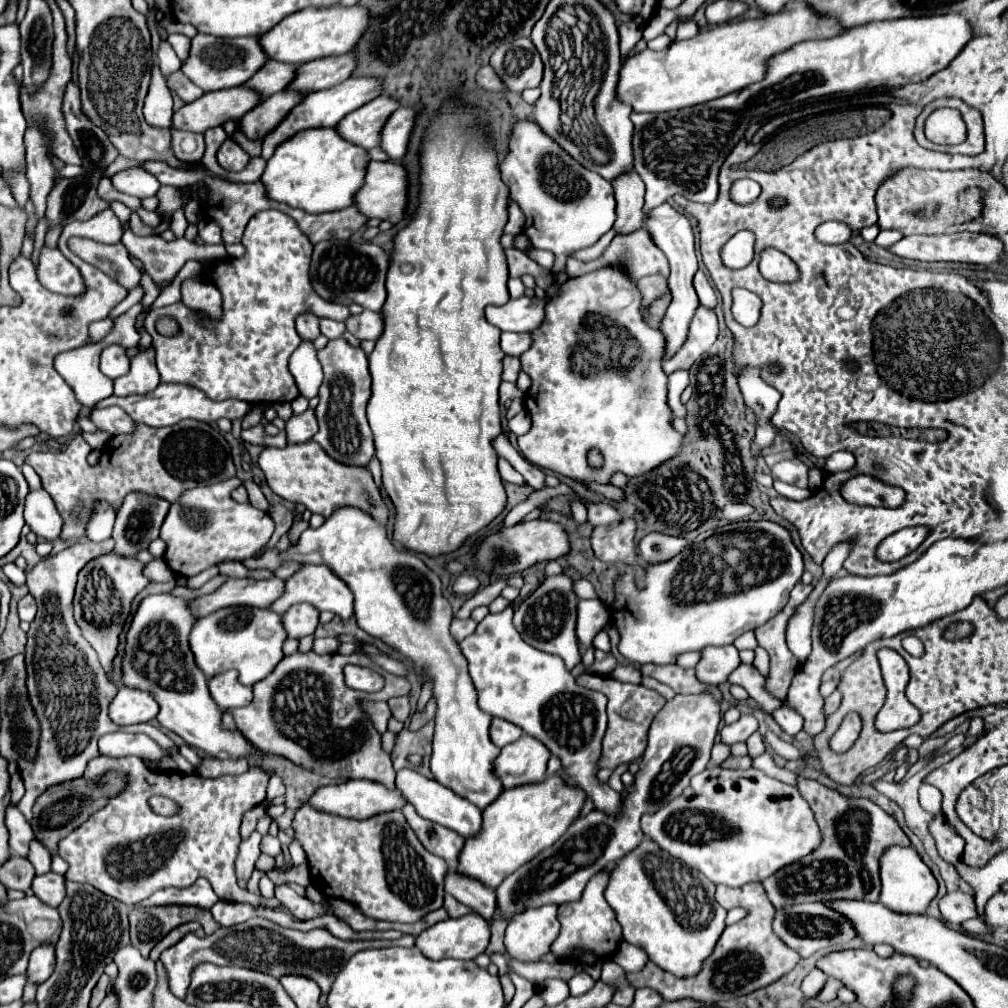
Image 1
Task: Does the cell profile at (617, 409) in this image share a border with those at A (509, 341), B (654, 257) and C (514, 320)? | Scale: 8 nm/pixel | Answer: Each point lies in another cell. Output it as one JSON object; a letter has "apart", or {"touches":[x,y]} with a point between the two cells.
{"A":{"touches":[528,347]},"B":{"touches":[606,267]},"C":{"touches":[542,319]}}

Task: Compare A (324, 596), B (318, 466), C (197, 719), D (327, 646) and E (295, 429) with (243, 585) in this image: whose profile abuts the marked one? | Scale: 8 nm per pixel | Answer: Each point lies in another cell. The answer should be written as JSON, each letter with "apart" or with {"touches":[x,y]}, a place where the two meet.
{"A":{"touches":[279,596]},"B":"apart","C":{"touches":[189,609]},"D":"apart","E":"apart"}

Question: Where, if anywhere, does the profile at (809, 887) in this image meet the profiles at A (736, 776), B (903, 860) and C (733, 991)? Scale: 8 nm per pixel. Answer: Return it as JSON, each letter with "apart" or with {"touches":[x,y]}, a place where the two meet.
{"A":{"touches":[817,827]},"B":{"touches":[879,865]},"C":{"touches":[768,897]}}

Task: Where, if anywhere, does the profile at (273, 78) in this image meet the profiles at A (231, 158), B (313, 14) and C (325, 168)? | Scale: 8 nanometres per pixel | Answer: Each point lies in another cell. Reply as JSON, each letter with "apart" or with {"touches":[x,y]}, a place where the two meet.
{"A":"apart","B":{"touches":[282,61]},"C":"apart"}

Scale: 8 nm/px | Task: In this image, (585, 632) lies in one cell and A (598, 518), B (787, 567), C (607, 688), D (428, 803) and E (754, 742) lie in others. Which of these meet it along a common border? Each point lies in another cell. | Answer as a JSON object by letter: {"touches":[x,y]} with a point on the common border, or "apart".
{"A":"apart","B":{"touches":[609,612]},"C":"apart","D":"apart","E":"apart"}

